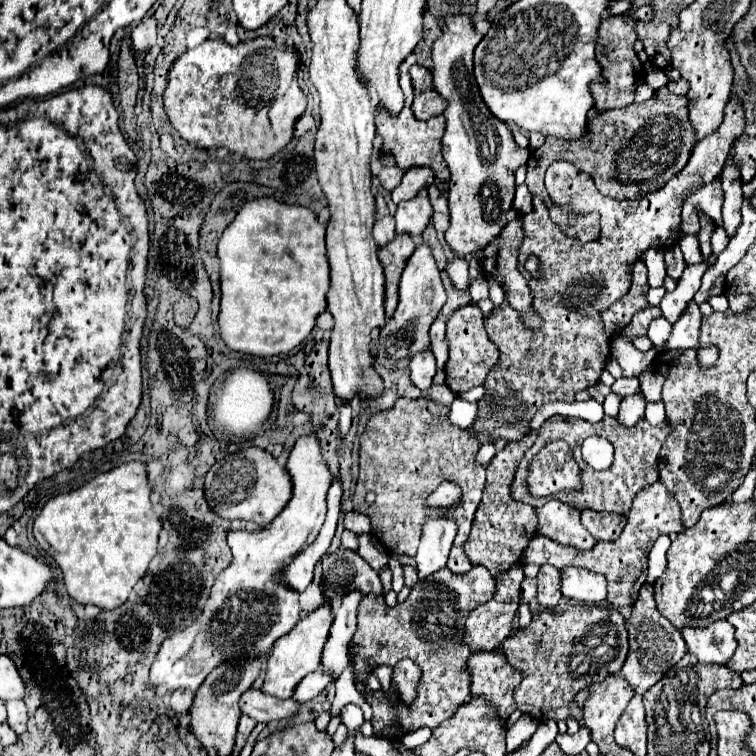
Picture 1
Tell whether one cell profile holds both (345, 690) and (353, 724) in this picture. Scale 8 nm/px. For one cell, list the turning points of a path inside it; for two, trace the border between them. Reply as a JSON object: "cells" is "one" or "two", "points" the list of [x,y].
{"cells":"two","points":[[340,713],[340,710],[344,706],[346,706],[346,704],[354,703],[360,706],[360,708],[362,709],[365,721]]}

